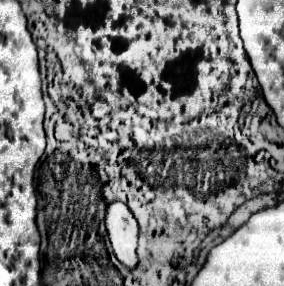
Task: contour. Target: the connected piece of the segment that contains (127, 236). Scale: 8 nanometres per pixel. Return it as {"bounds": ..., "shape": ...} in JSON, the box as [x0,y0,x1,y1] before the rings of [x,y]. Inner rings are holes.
{"bounds":[106,201,138,269],"shape":[[[114,201],[110,205],[106,205],[106,231],[114,249],[114,255],[128,267],[134,269],[138,265],[138,255],[136,255],[136,247],[138,247],[138,223],[134,219],[134,215],[130,213],[130,209],[120,203]]]}

